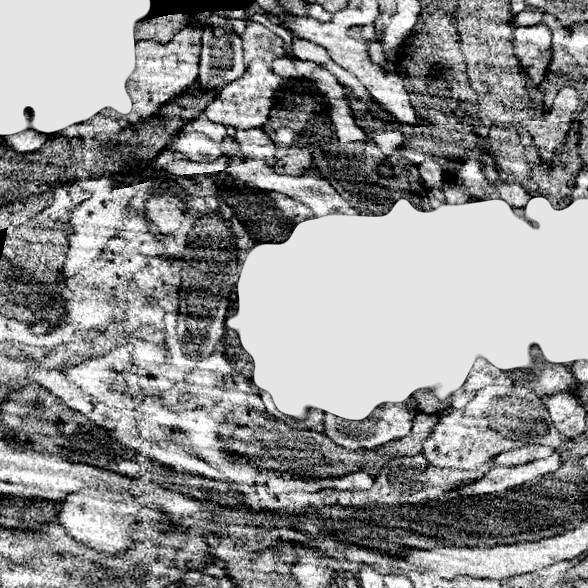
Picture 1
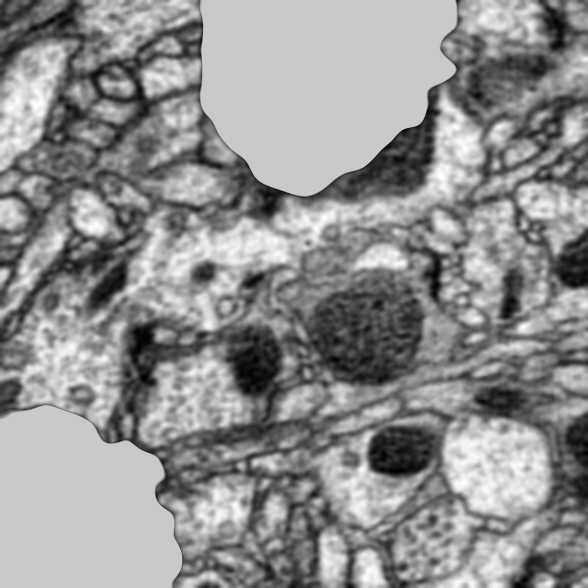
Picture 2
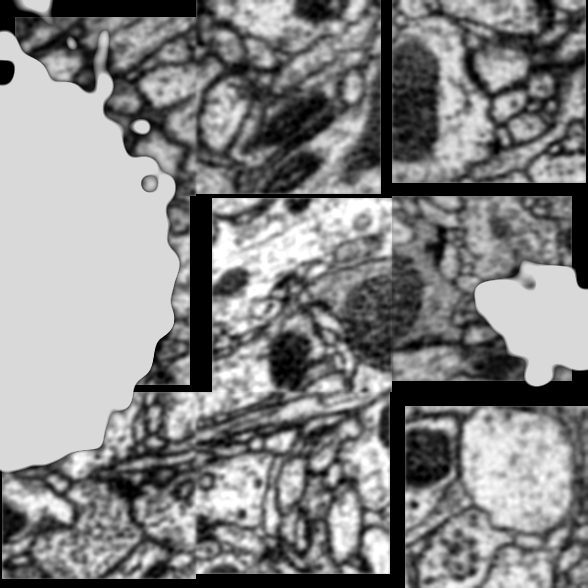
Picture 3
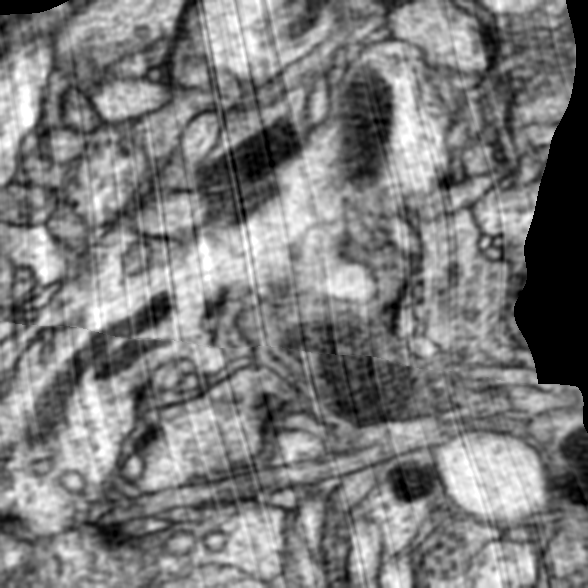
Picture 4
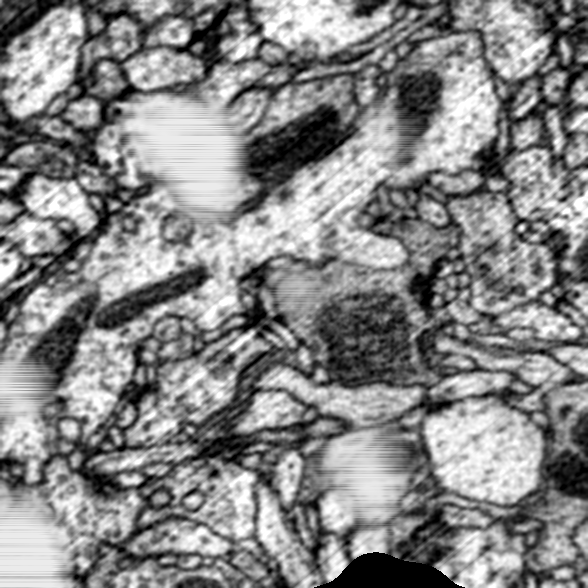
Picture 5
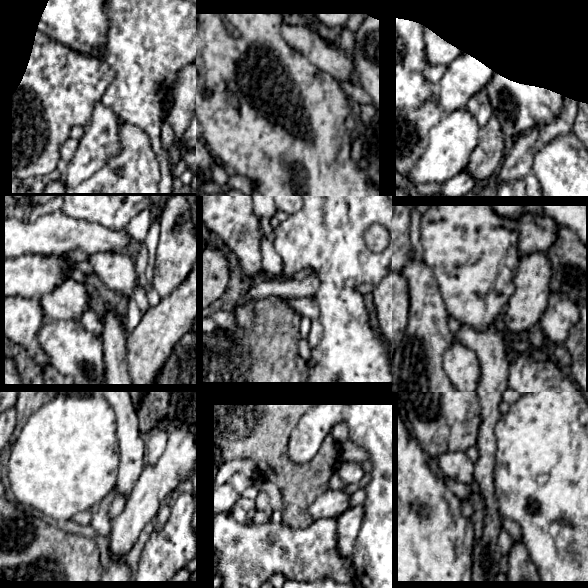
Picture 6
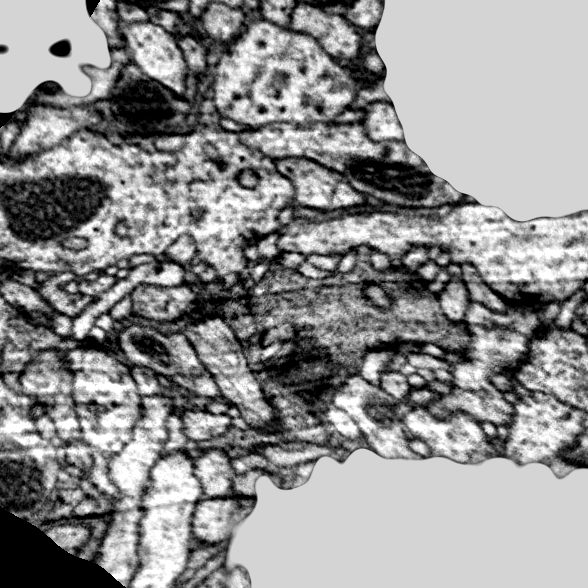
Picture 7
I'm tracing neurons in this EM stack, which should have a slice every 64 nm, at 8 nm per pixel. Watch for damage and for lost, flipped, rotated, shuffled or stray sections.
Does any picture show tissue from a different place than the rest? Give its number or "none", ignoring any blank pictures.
1

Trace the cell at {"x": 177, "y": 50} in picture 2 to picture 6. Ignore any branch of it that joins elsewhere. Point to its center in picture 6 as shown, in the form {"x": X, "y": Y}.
{"x": 559, "y": 315}

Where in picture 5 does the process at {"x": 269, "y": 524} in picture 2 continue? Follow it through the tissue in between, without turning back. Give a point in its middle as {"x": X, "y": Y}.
{"x": 288, "y": 476}

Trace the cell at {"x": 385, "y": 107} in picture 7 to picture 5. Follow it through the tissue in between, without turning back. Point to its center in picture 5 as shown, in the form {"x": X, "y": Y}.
{"x": 248, "y": 111}

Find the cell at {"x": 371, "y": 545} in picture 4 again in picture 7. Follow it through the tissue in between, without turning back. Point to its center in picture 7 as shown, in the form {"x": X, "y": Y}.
{"x": 214, "y": 468}

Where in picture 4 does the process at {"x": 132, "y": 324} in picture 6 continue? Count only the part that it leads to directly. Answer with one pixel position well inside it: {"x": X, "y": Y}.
{"x": 326, "y": 488}

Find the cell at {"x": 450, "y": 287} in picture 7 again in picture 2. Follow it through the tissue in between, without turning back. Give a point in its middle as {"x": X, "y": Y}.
{"x": 447, "y": 226}

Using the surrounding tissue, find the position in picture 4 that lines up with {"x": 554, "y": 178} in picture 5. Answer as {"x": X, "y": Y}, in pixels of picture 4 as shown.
{"x": 514, "y": 191}

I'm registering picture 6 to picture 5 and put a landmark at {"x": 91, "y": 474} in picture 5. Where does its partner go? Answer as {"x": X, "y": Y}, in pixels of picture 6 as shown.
{"x": 178, "y": 83}

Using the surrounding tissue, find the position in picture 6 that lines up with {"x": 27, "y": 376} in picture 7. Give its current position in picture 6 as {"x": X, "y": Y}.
{"x": 111, "y": 117}

